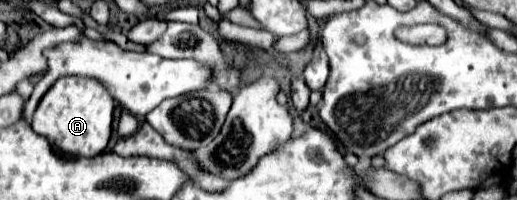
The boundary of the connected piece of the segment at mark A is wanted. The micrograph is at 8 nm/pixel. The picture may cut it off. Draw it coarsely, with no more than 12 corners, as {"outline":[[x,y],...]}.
{"outline":[[59,78],[31,128],[65,154],[97,156],[115,100],[95,78]]}

